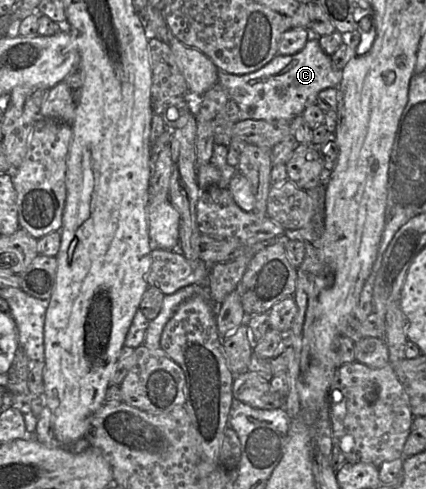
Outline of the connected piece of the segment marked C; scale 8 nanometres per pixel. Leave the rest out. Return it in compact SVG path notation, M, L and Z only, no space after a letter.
M315 36L309 37L302 50L293 55L277 54L270 62L259 70L244 74L235 75L223 71L218 72L218 83L227 91L231 100L235 101L240 109L240 120L285 120L290 123L296 116L301 115L304 110L315 104L318 93L326 88L338 88L342 80L342 70L333 67L331 56L327 55Z

